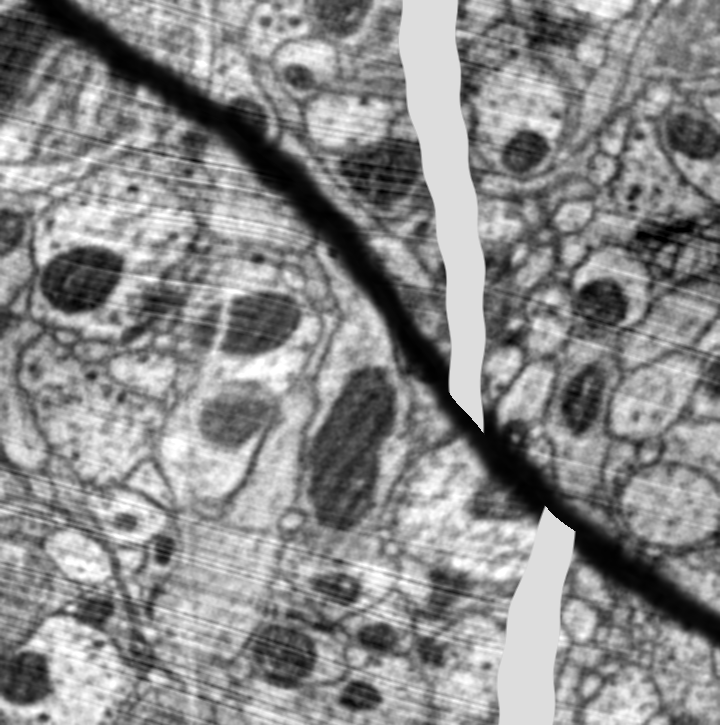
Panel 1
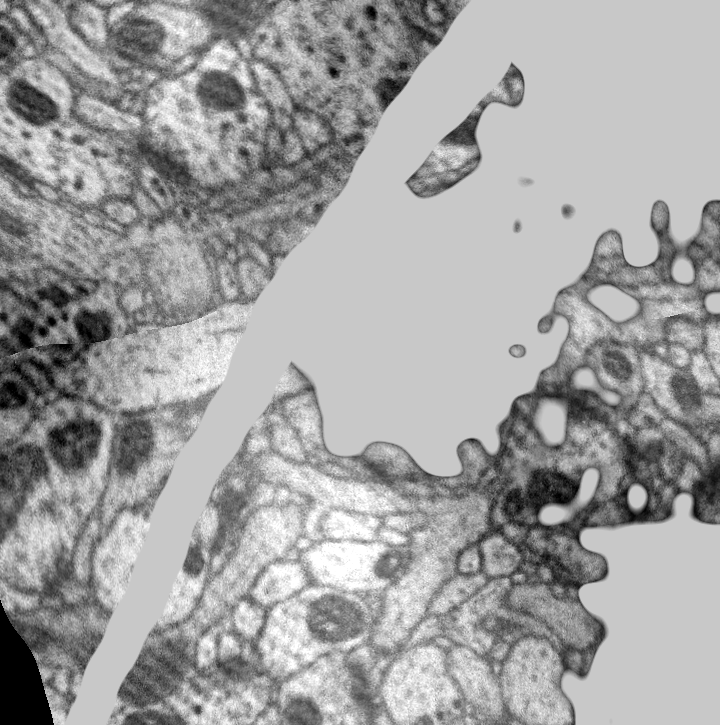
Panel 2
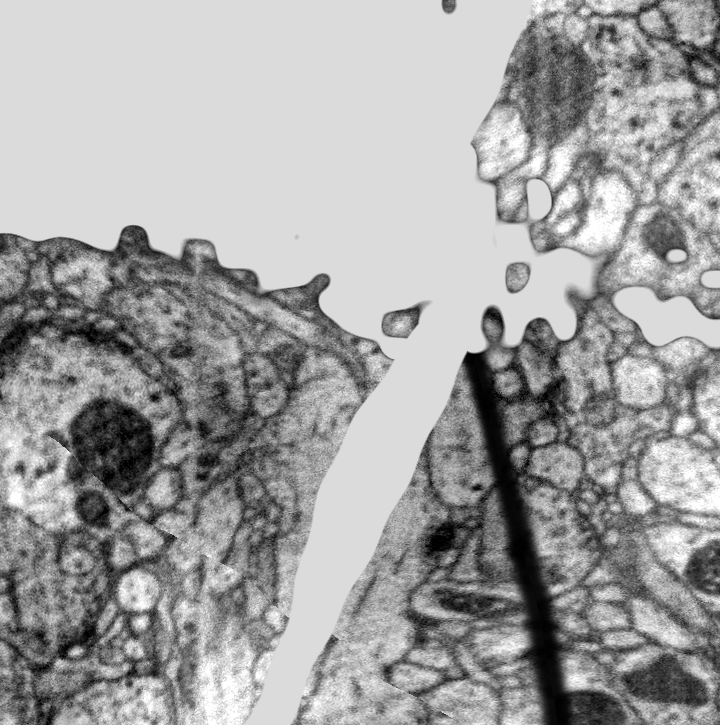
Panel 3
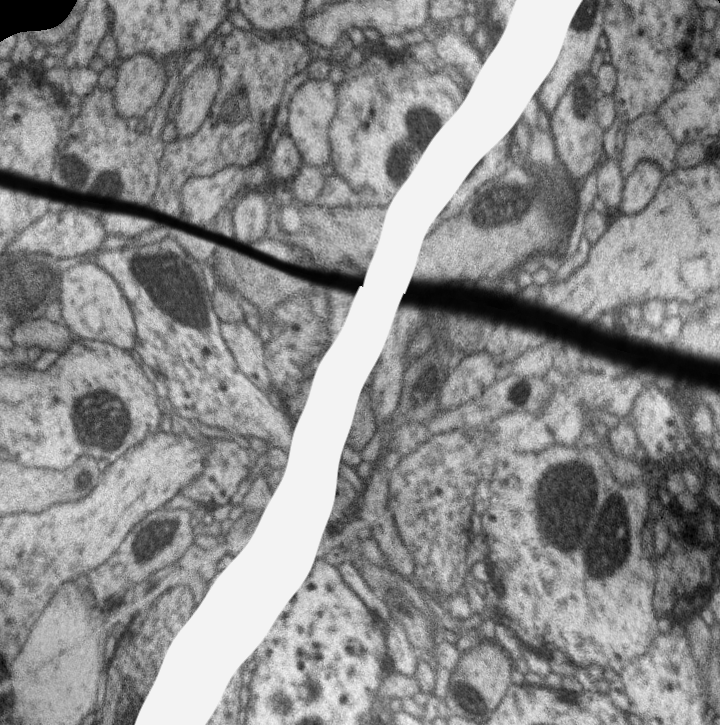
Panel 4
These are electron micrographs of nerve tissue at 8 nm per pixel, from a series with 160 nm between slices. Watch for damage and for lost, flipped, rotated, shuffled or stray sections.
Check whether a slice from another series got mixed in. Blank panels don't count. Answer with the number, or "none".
none

